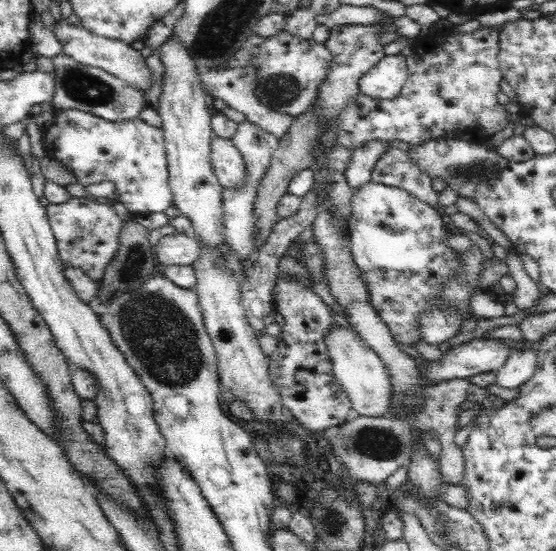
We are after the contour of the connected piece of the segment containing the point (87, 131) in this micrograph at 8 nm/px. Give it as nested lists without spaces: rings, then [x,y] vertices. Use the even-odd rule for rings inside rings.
[[[63,110],[56,115],[54,125],[44,129],[43,134],[46,155],[56,158],[64,167],[69,168],[80,185],[85,187],[102,181],[114,183],[120,203],[134,215],[162,213],[173,207],[162,128],[146,124],[139,116],[121,122],[110,122],[84,111]]]

